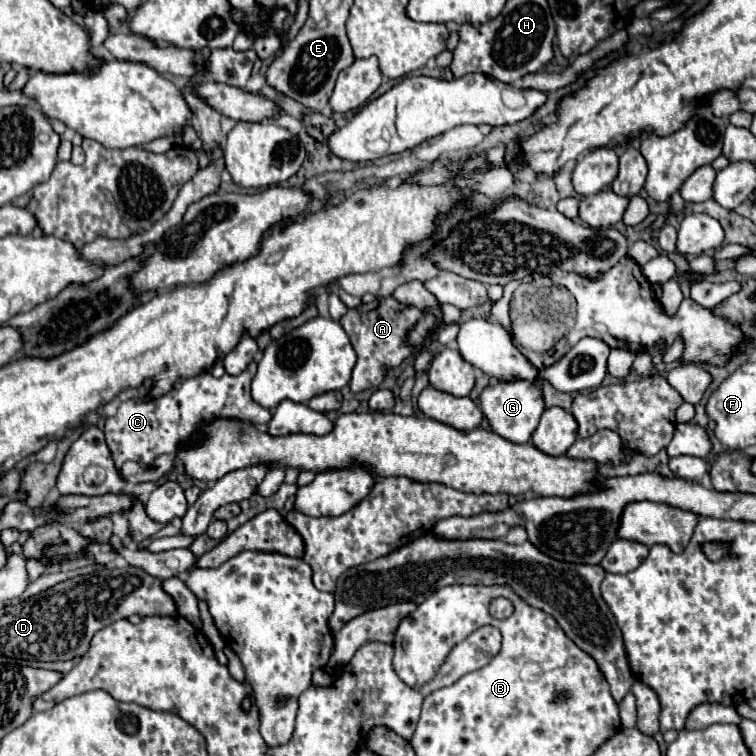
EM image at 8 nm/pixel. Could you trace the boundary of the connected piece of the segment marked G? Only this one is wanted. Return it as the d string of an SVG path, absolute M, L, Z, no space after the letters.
M522 380L522 382L496 382L490 384L488 388L484 388L484 392L480 394L480 410L484 412L484 416L490 422L490 428L514 442L514 444L524 444L532 438L540 416L544 412L544 400L542 400L542 390L540 390L540 380Z

